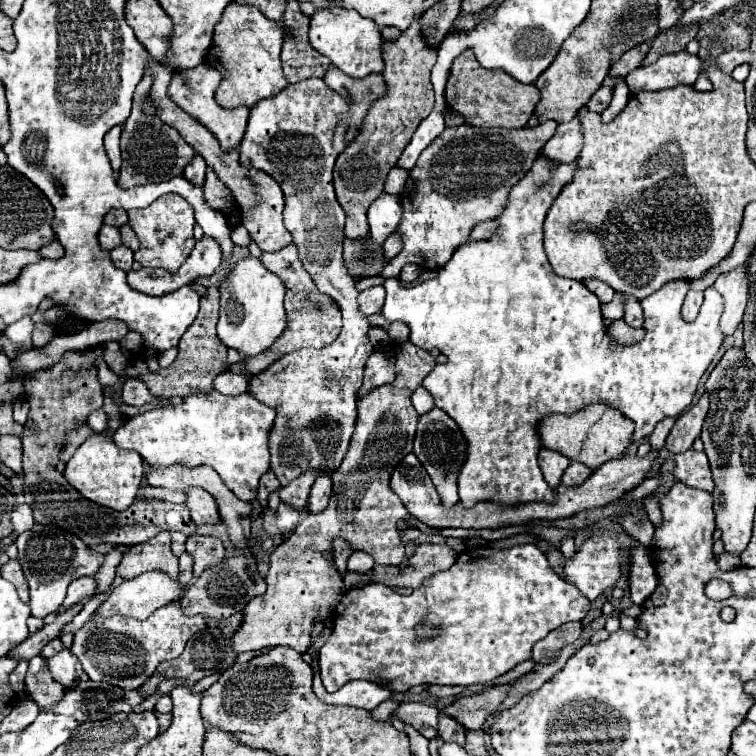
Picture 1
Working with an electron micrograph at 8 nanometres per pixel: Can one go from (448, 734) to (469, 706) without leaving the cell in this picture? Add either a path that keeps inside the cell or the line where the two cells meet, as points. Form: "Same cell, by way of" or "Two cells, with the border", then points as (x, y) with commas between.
Two cells, with the border (442, 712), (445, 713), (445, 716), (451, 717), (453, 720), (456, 720), (462, 727), (464, 727), (464, 729), (466, 729), (467, 732)

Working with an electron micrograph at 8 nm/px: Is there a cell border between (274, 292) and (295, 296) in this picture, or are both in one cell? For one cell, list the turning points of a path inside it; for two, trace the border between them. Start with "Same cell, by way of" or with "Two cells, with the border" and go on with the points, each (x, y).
Two cells, with the border (260, 258), (262, 265), (269, 272), (277, 275), (285, 287), (283, 304), (287, 313), (287, 329), (283, 335), (278, 337), (278, 340), (269, 350)

